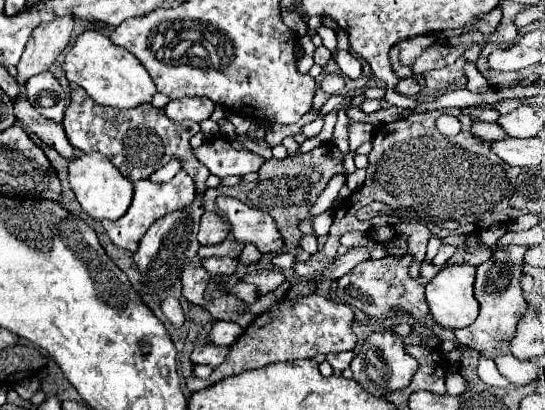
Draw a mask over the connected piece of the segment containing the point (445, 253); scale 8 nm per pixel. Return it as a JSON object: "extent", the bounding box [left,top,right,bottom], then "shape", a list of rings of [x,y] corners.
{"extent":[432,245,456,267],"shape":[[[442,245],[440,247],[440,251],[438,251],[438,255],[433,258],[432,263],[436,265],[436,267],[442,267],[452,255],[456,253],[456,247],[450,247],[450,245]]]}

